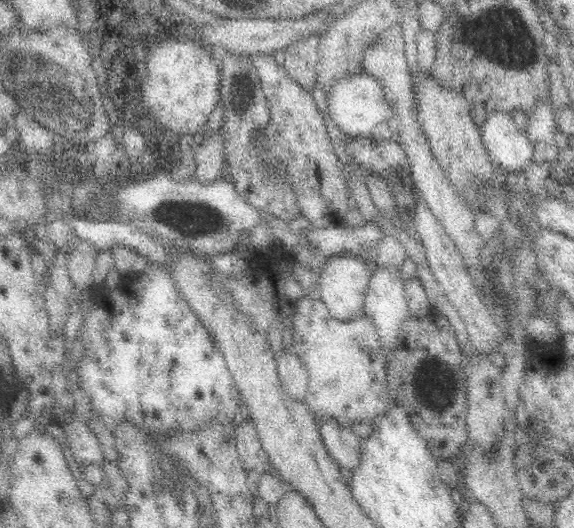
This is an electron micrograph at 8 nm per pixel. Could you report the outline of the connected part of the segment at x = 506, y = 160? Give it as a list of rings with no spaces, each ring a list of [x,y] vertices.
[[[500,110],[492,112],[478,130],[488,157],[500,171],[508,172],[510,176],[530,164],[530,141],[509,114]]]

